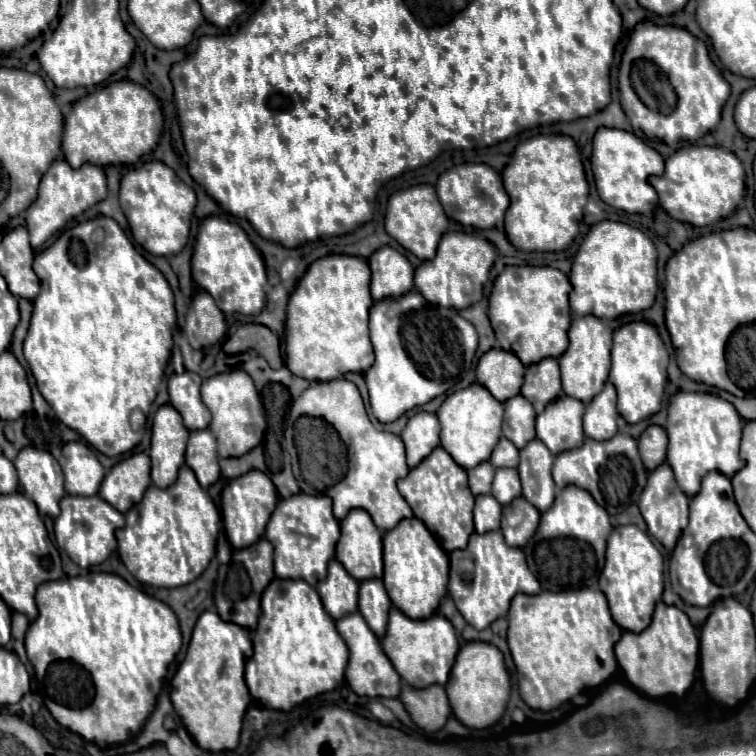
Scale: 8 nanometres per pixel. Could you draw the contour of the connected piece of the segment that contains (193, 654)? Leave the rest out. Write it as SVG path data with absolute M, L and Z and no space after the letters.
M204 612L192 634L186 660L172 678L172 704L182 724L202 750L234 750L240 742L242 718L250 704L250 692L244 682L244 666L252 656L248 630L224 622L216 612Z

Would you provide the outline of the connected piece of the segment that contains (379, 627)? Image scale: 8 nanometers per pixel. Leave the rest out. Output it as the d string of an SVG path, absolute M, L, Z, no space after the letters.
M372 578L360 582L360 600L358 610L368 620L368 626L376 636L384 636L384 628L388 626L388 612L390 612L390 600L384 590L382 580Z

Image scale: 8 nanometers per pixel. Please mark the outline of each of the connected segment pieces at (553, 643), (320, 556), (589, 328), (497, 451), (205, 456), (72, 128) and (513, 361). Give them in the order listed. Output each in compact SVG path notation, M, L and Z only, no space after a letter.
M602 592L516 594L508 622L508 646L518 672L520 696L532 710L554 710L582 690L598 688L618 668L614 644L620 640L622 628L612 620Z
M302 492L280 500L266 526L266 538L274 546L276 578L308 580L308 584L316 586L324 580L328 562L334 558L340 538L340 524L332 514L332 500L328 496L310 496Z
M578 316L572 320L572 326L568 330L570 346L568 350L558 358L560 364L560 376L562 376L562 390L588 404L592 396L604 388L604 382L608 380L610 372L610 348L612 348L612 330L606 328L606 324L596 316Z
M500 438L500 442L496 444L490 462L494 464L494 468L516 468L518 464L518 448L508 440L508 438Z
M210 430L190 432L186 448L186 464L194 470L202 488L210 488L220 478L216 438Z
M122 80L88 94L72 106L64 126L62 150L72 168L82 164L134 164L156 148L162 126L164 118L158 100L144 86Z
M502 348L488 350L476 366L478 382L500 402L520 394L524 372L524 364L520 364L512 352Z

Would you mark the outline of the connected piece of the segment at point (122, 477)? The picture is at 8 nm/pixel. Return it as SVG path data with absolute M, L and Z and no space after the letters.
M140 452L118 462L104 478L98 496L108 500L118 512L128 512L138 504L150 486L150 460L148 454Z

